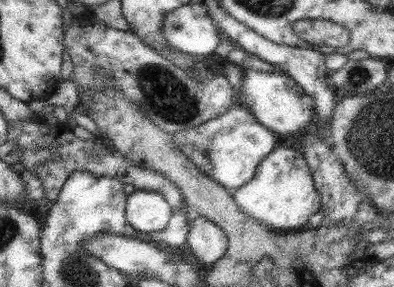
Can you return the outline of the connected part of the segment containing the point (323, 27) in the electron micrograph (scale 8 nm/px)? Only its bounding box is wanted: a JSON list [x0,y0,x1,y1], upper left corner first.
[293,20,349,48]

